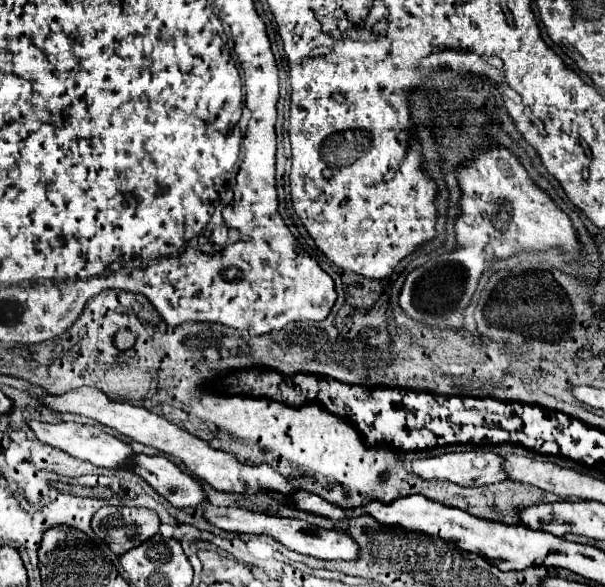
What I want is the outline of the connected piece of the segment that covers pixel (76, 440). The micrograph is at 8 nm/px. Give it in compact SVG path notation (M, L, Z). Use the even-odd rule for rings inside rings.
M26 421L26 423L42 443L48 443L48 445L68 453L70 457L88 461L96 467L108 467L108 469L122 469L124 467L124 469L128 469L126 463L134 455L132 447L126 441L120 441L118 437L114 437L94 425L82 425L82 423L56 423L54 425L54 423L42 423L42 421Z

